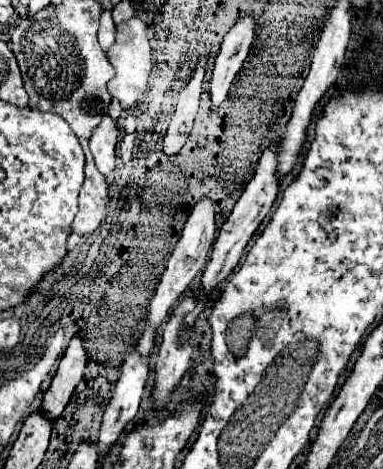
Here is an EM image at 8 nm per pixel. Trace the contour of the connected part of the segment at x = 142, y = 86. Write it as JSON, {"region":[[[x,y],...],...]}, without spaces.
{"region":[[[134,16],[132,20],[124,20],[116,24],[116,42],[106,52],[110,64],[116,70],[116,76],[108,82],[108,92],[120,100],[124,110],[126,110],[126,102],[140,102],[144,92],[148,92],[150,88],[150,72],[156,66],[156,56],[152,56],[154,50],[150,44],[152,38],[148,38],[148,26],[140,18]]]}

